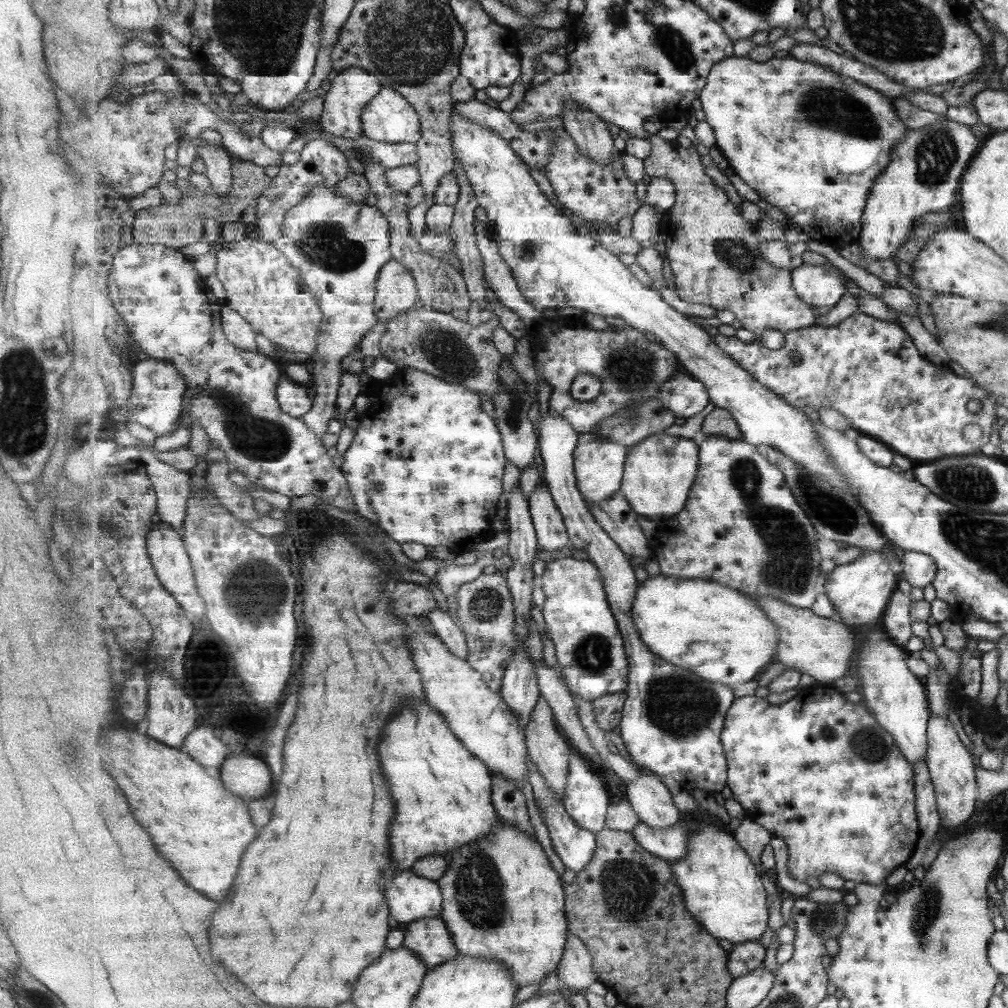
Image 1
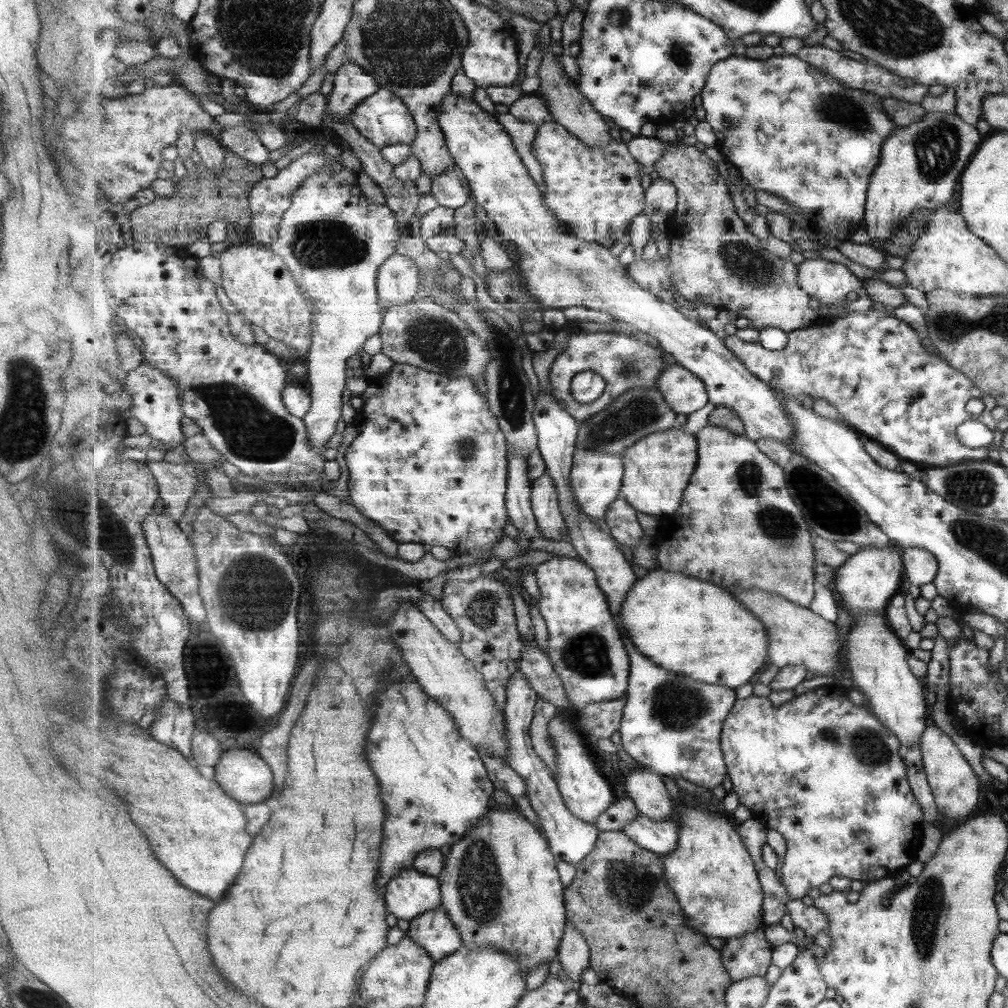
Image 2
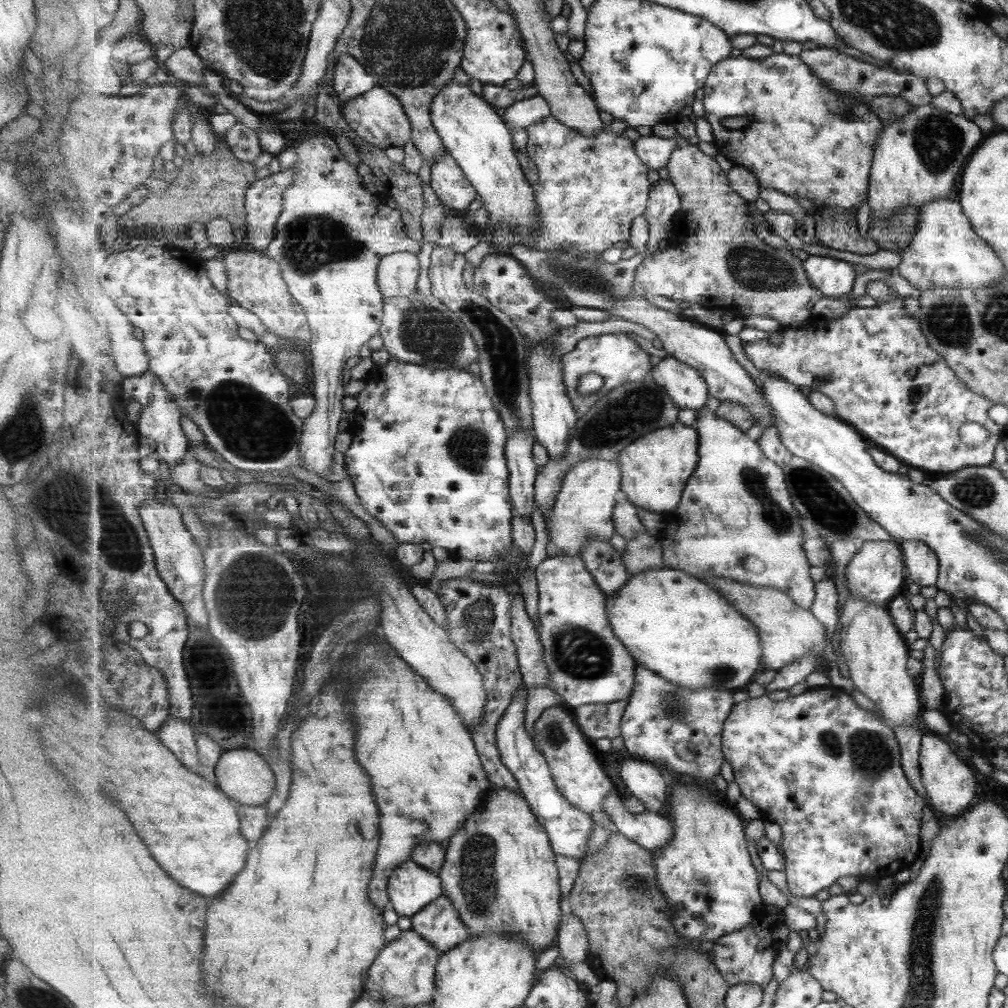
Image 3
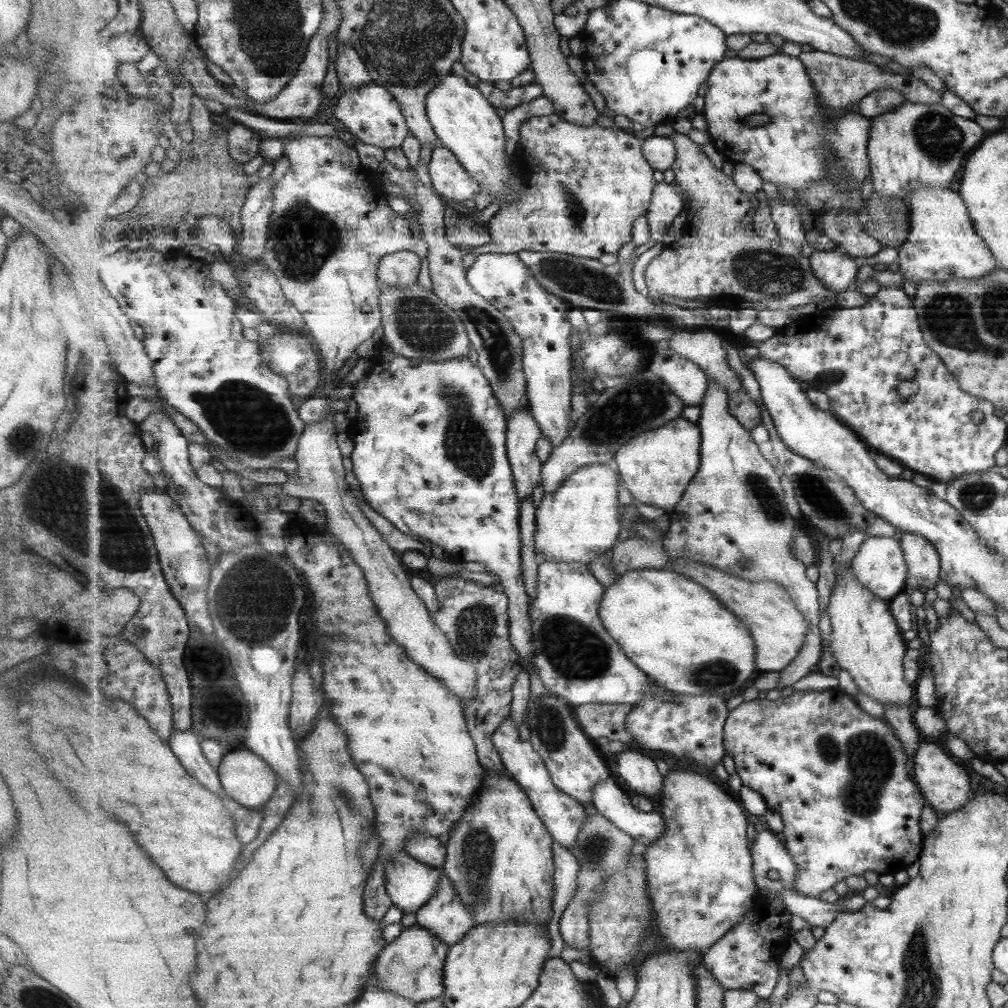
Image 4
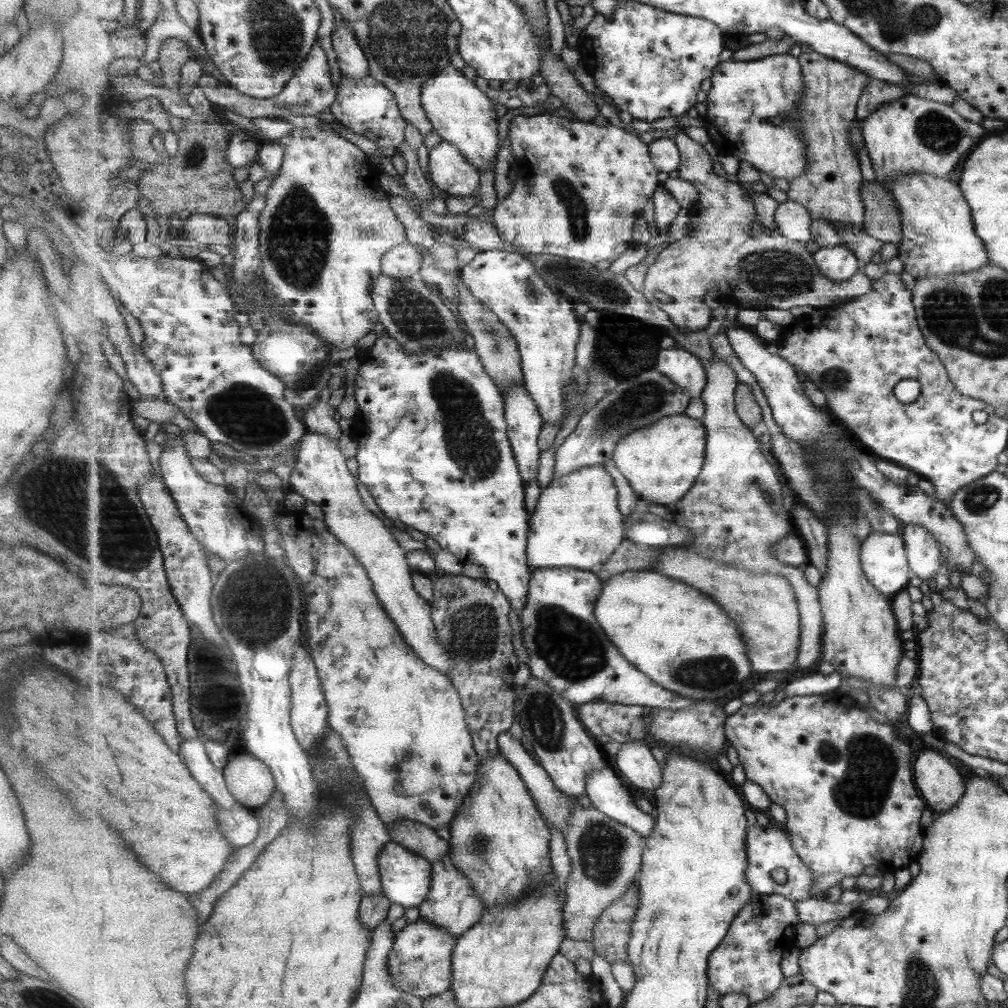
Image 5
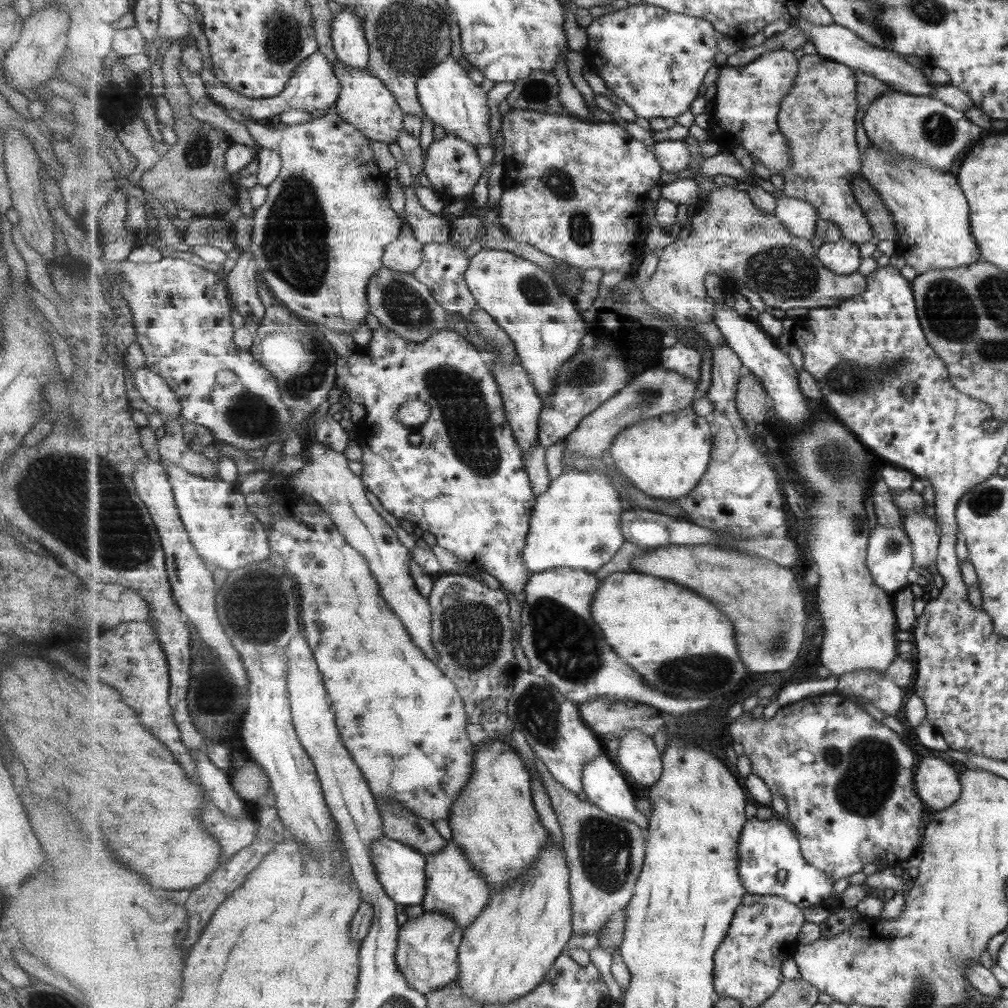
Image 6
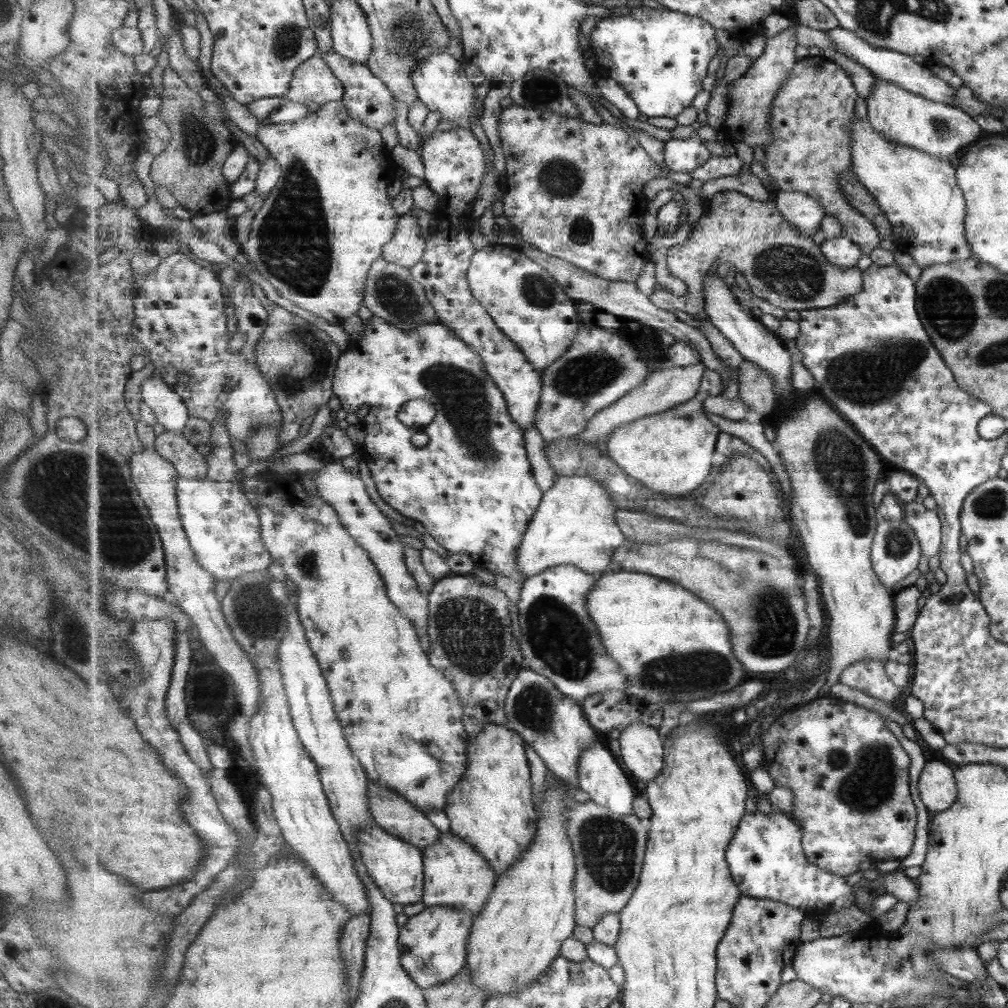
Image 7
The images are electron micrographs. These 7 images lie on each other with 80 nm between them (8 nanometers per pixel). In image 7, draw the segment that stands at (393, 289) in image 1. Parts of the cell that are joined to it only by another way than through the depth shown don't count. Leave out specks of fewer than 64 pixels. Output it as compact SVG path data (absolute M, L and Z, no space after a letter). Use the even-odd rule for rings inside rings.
M411 211L400 217L396 235L386 244L382 258L405 268L413 268L422 261L426 248L427 238L421 234L418 216Z

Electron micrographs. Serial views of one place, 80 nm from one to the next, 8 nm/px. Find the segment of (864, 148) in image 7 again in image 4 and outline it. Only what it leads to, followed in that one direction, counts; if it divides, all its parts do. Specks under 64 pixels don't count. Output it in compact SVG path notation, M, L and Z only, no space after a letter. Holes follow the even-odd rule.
M920 186L912 190L906 196L908 204L908 221L910 231L907 240L898 248L898 272L903 279L913 282L916 287L925 280L931 282L945 282L947 280L957 280L958 278L981 278L997 269L997 260L987 250L979 234L973 232L971 217L967 214L963 206L963 200L955 189L932 188L932 186Z

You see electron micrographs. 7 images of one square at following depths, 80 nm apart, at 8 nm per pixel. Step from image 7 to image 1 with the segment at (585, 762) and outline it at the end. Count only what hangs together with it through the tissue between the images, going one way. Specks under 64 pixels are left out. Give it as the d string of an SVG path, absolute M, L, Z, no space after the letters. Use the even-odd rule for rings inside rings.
M639 822L633 836L647 852L667 860L671 865L685 859L689 853L689 835L683 826L675 825L659 831Z

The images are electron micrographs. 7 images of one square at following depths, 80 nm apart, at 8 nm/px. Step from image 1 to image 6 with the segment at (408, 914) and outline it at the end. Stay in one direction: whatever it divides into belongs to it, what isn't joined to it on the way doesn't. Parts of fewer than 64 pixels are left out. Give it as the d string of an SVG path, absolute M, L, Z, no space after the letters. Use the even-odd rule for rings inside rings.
M387 836L381 841L373 843L371 847L373 862L383 888L387 894L397 903L407 906L419 906L424 903L427 894L427 867L428 858L423 853L399 843Z

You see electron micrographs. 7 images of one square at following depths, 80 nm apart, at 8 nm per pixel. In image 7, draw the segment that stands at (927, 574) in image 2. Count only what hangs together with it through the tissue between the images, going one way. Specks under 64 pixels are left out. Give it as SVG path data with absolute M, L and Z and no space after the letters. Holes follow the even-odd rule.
M913 500L902 505L904 520L919 539L921 556L929 558L938 554L940 547L940 522L936 511L925 509L921 501Z

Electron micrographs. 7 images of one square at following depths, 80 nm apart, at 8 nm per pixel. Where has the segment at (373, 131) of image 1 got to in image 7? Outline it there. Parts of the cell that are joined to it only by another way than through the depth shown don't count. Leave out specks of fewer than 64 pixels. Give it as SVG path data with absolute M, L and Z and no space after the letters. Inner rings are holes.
M320 52L324 59L329 63L335 76L341 80L345 87L343 102L348 108L349 116L353 120L360 120L363 124L367 124L369 128L381 130L385 126L392 124L396 127L397 107L396 98L391 89L381 80L367 64L359 64L353 62L339 52Z

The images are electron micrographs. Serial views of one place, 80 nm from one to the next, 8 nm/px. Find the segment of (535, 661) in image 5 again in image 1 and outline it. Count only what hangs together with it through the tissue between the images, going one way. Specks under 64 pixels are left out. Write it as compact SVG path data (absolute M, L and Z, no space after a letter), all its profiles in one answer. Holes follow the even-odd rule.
M572 557L555 559L546 563L542 580L547 600L541 611L571 692L585 697L585 700L594 701L602 696L627 690L630 664L625 639L617 618L613 615L605 581L597 565L591 560L576 560Z

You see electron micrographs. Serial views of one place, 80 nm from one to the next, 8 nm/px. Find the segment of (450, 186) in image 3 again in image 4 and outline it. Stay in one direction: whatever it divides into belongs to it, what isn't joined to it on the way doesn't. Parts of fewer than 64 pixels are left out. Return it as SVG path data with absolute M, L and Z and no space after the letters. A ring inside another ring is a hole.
M442 143L433 150L429 174L434 190L446 200L458 206L465 200L473 200L479 194L480 182L473 178L460 160Z

